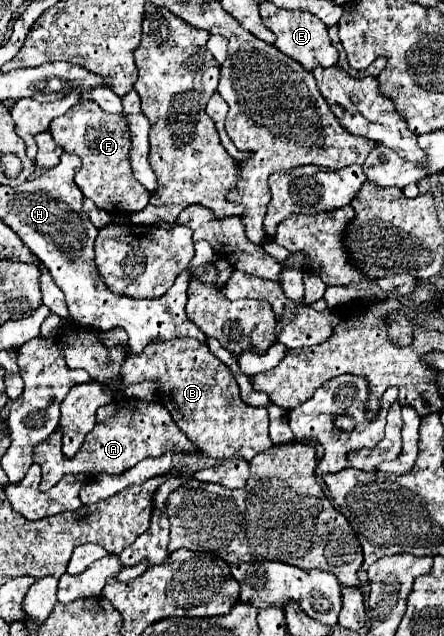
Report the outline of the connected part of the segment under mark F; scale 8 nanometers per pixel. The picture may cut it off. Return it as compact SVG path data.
M81 101L73 105L65 115L53 119L49 127L55 143L63 147L67 153L75 153L81 157L83 167L75 175L75 183L81 189L81 193L93 203L97 203L99 209L109 213L137 213L147 207L149 193L141 183L133 177L131 163L129 163L129 125L125 123L123 115L105 113L97 103L91 101L91 111L87 109L87 103Z

